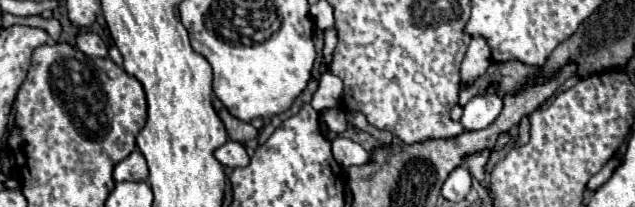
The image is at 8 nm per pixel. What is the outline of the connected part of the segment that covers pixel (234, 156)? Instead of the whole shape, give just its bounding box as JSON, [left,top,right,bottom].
[214,140,250,168]

